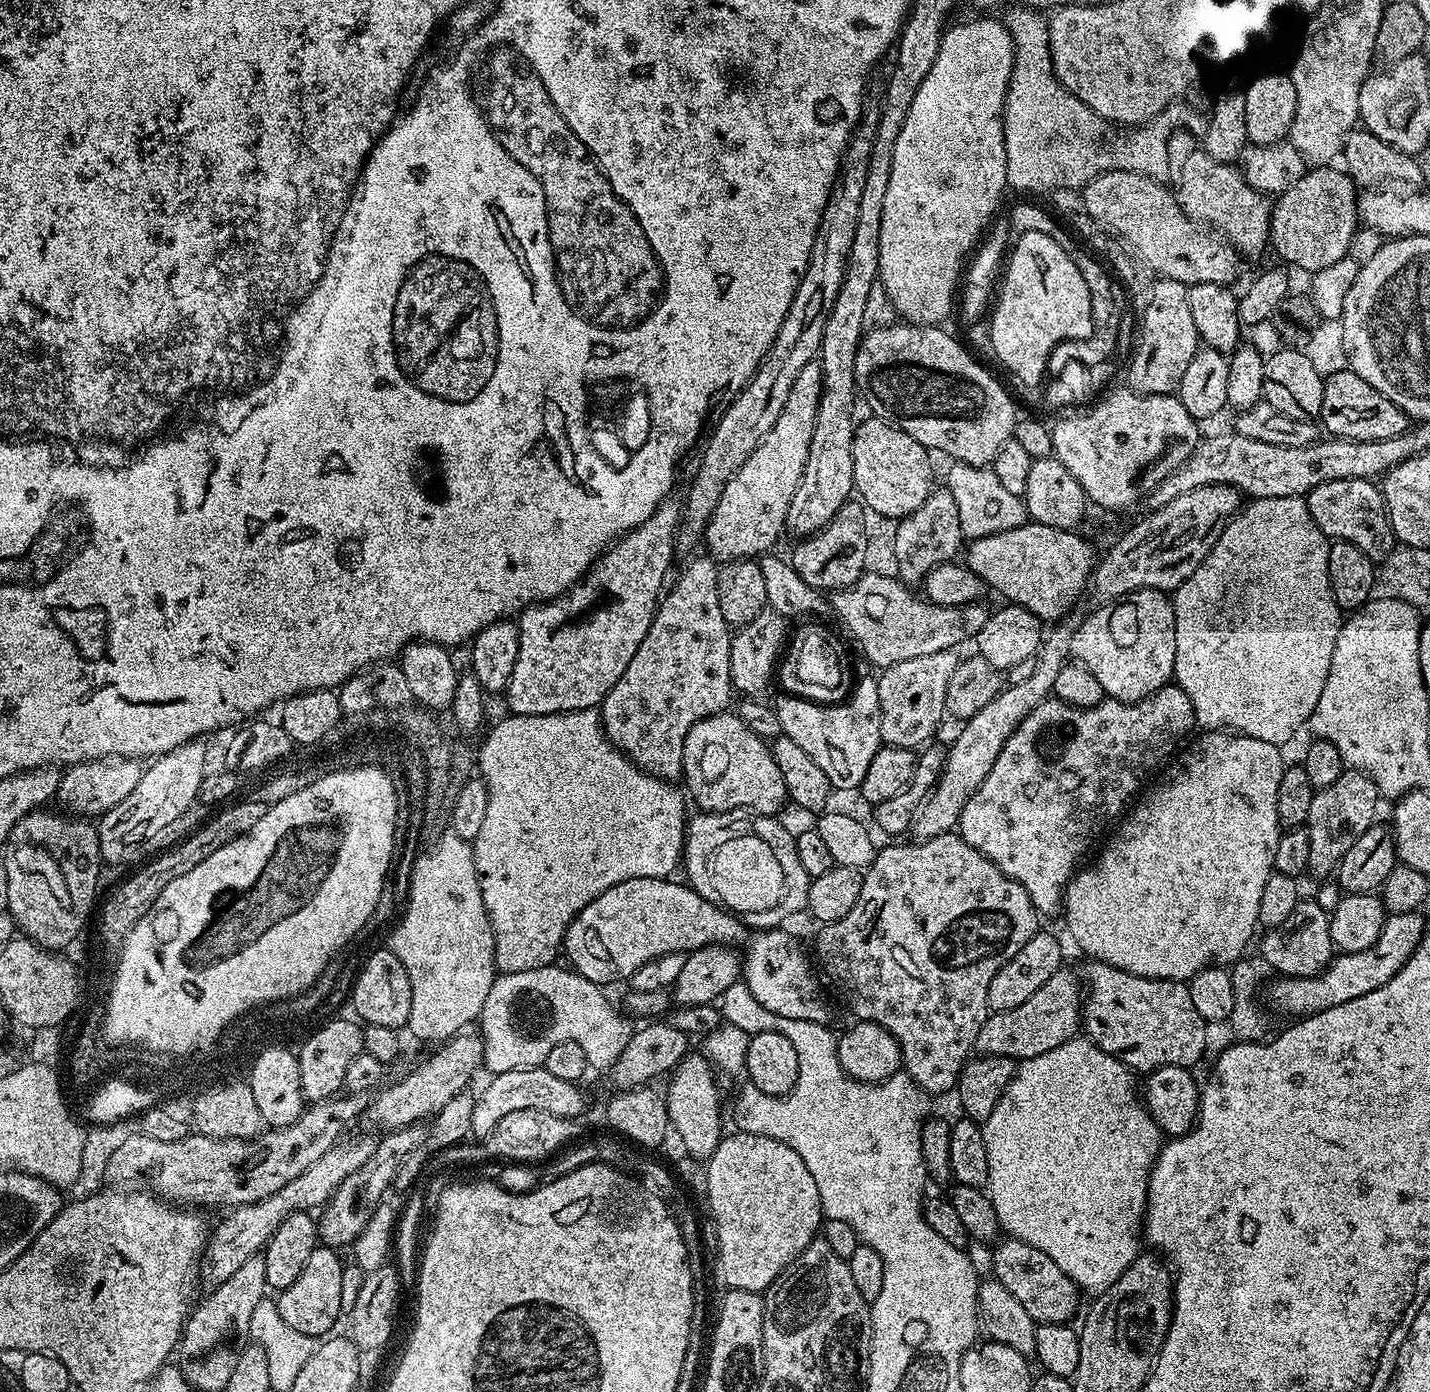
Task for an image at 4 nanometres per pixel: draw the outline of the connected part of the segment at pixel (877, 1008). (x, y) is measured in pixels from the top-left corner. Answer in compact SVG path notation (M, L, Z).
M955 831L946 834L938 834L933 840L921 840L912 844L900 844L904 842L892 842L889 848L881 847L877 851L874 862L864 872L862 882L862 894L858 894L858 902L854 902L850 914L846 918L838 918L838 922L825 924L819 929L820 937L816 940L816 952L824 963L824 968L848 991L848 1000L852 1003L852 1012L857 1021L871 1020L873 1024L885 1028L898 1042L903 1071L909 1078L929 1094L935 1092L952 1092L956 1083L960 1080L960 1072L968 1063L976 1047L978 1030L982 1030L982 1022L990 1015L988 1007L988 995L990 994L990 978L1034 938L1034 934L1041 931L1042 917L1037 912L1034 902L1030 902L1030 894L1026 894L1024 887L1014 882L990 858L986 858L974 846L970 846Z

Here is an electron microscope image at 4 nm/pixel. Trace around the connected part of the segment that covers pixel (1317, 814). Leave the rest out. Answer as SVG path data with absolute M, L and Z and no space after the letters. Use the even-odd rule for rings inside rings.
M1345 770L1336 782L1317 791L1314 802L1310 802L1310 814L1306 825L1310 834L1309 869L1320 876L1333 875L1334 869L1340 865L1346 850L1354 846L1356 839L1377 823L1376 803L1382 797L1376 784L1367 772Z

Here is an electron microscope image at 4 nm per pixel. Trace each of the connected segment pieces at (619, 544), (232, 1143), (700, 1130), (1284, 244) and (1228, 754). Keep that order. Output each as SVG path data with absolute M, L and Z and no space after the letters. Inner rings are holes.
M669 498L662 501L654 514L642 522L642 526L630 530L601 552L599 558L588 567L584 577L577 580L564 595L537 602L519 613L518 662L514 662L514 674L510 674L506 689L507 711L511 715L541 716L577 712L604 703L614 682L618 682L626 666L630 666L630 658L638 654L638 646L642 646L642 638L646 638L650 630L662 589L669 579L668 566L672 562L672 551L678 548L678 529L682 519L681 505L677 501L675 504L674 500Z
M340 1094L335 1098L321 1100L305 1107L304 1112L290 1126L268 1128L250 1140L238 1138L223 1140L213 1136L191 1134L181 1141L160 1142L143 1134L134 1134L111 1155L107 1179L120 1182L116 1180L136 1180L139 1176L145 1176L149 1184L147 1187L155 1195L169 1202L175 1202L180 1206L199 1206L204 1210L209 1210L208 1208L231 1210L243 1204L258 1202L262 1198L270 1198L274 1190L282 1190L286 1182L294 1182L298 1174L310 1170L310 1166L314 1166L314 1162L318 1162L318 1158L322 1158L322 1154L330 1151L345 1135L344 1127L351 1120L356 1120L359 1116L361 1119L365 1115L369 1103L369 1097L364 1094Z
M699 1055L685 1056L672 1069L670 1073L672 1081L668 1084L668 1092L666 1091L666 1103L668 1123L674 1136L680 1139L683 1151L695 1160L707 1161L721 1142L720 1127L724 1124L724 1116L726 1120L726 1108L720 1105L720 1088L716 1085L717 1073L710 1067L707 1055Z
M1316 166L1311 170L1305 171L1302 178L1298 178L1298 182L1294 182L1294 186L1290 186L1290 190L1280 193L1279 196L1275 197L1272 206L1272 227L1270 229L1270 244L1274 249L1276 247L1276 252L1285 260L1283 263L1285 265L1293 264L1296 268L1301 268L1305 274L1311 274L1317 272L1318 270L1323 270L1326 266L1331 266L1333 262L1338 262L1344 256L1348 255L1348 247L1350 242L1354 238L1358 227L1358 185L1354 183L1348 176L1347 172L1341 170L1336 166Z
M1204 730L1199 734L1201 736L1192 745L1189 743L1167 765L1163 775L1135 801L1136 809L1134 804L1131 811L1119 821L1118 827L1107 837L1108 845L1099 849L1100 857L1089 868L1081 867L1064 890L1062 917L1068 923L1068 932L1076 939L1077 946L1088 958L1100 960L1103 964L1121 968L1142 978L1187 982L1203 968L1235 964L1249 951L1248 943L1260 924L1258 902L1262 902L1262 889L1266 886L1266 878L1270 878L1274 870L1274 853L1278 851L1282 831L1278 818L1278 782L1282 782L1286 767L1284 756L1280 753L1283 751L1270 742L1262 742L1262 738L1242 736L1231 730Z

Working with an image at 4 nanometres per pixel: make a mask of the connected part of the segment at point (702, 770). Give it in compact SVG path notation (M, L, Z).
M731 711L702 718L702 722L690 726L682 762L682 780L688 783L687 795L691 803L693 800L697 804L697 809L705 812L736 814L747 810L757 816L776 816L788 800L786 782L782 782L782 770L778 770L778 762L774 762L771 747Z

